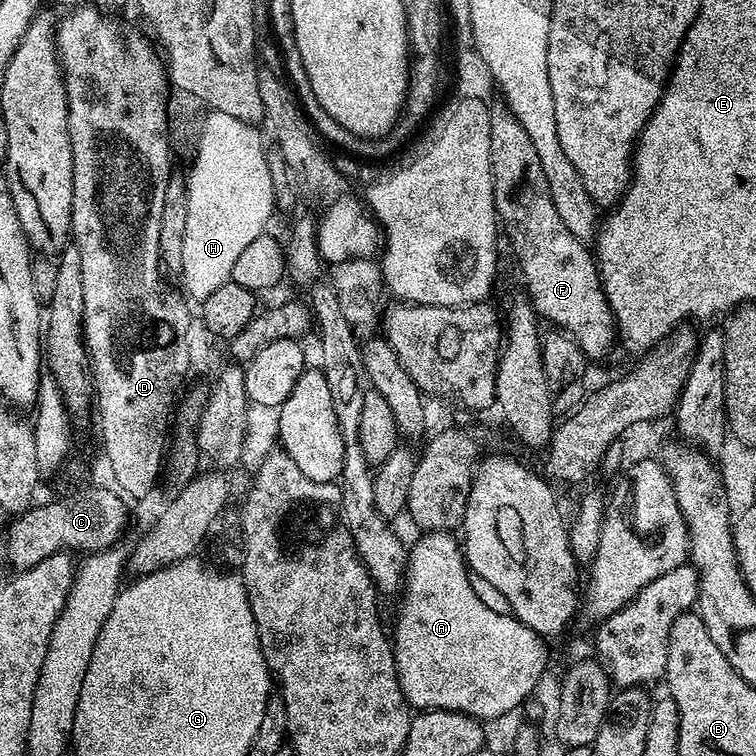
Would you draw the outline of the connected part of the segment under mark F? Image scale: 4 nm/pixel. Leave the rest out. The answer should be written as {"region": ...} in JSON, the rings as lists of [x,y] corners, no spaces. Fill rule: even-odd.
{"region":[[[497,102],[491,105],[490,111],[490,166],[492,167],[492,185],[494,186],[494,206],[502,232],[508,235],[512,243],[512,252],[520,263],[520,272],[524,275],[524,284],[528,287],[527,299],[536,309],[537,317],[549,320],[549,325],[559,331],[566,332],[578,342],[589,361],[600,360],[618,340],[616,319],[608,305],[604,287],[600,281],[600,271],[596,268],[593,249],[583,240],[579,240],[558,218],[558,210],[554,207],[554,198],[550,198],[550,182],[546,182],[546,170],[542,170],[542,158],[538,158],[538,150],[534,150],[534,142],[530,142],[530,134],[508,105]]]}

